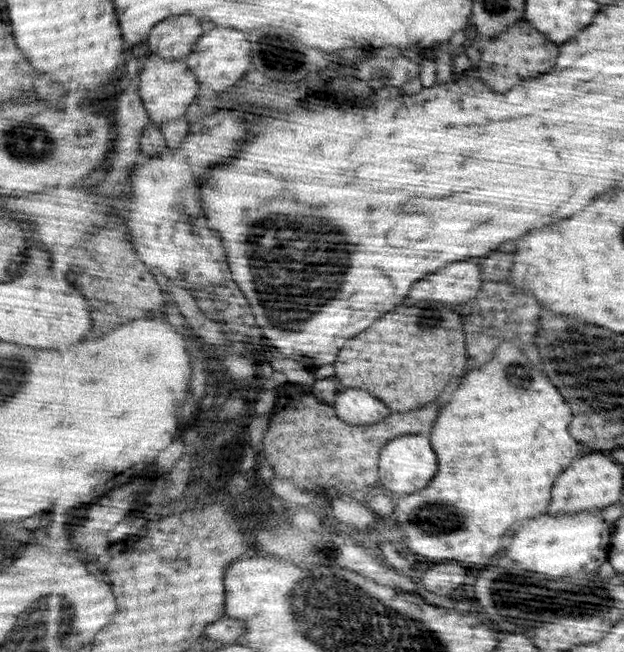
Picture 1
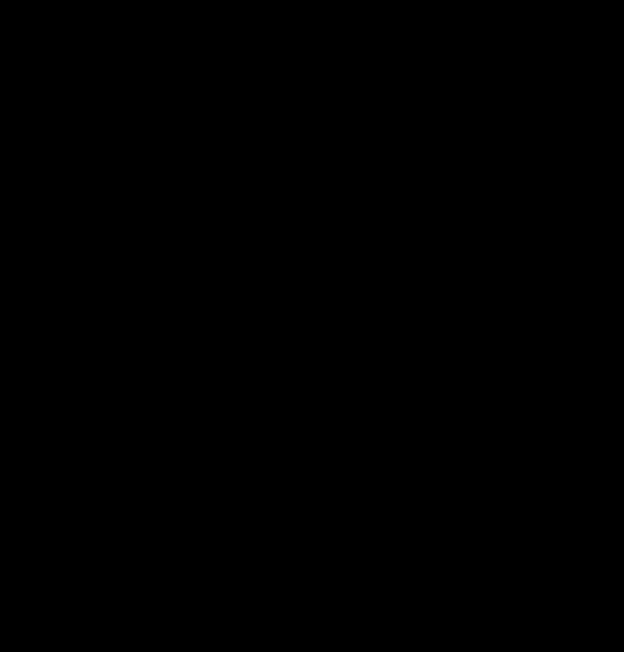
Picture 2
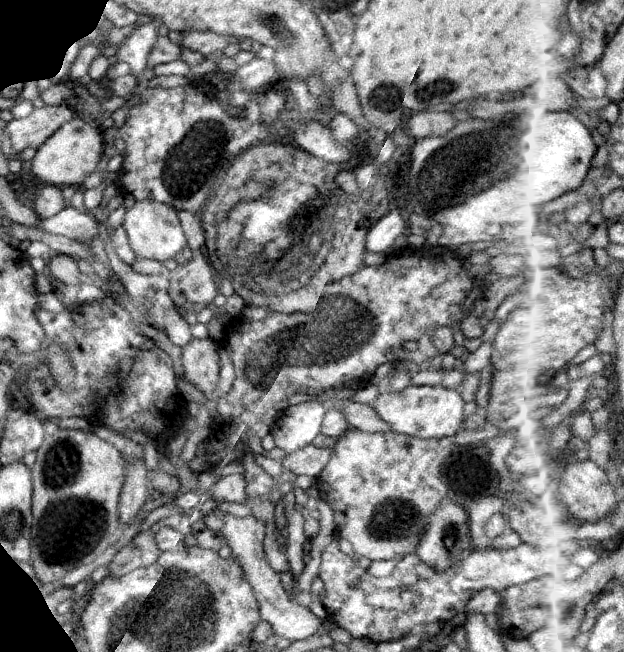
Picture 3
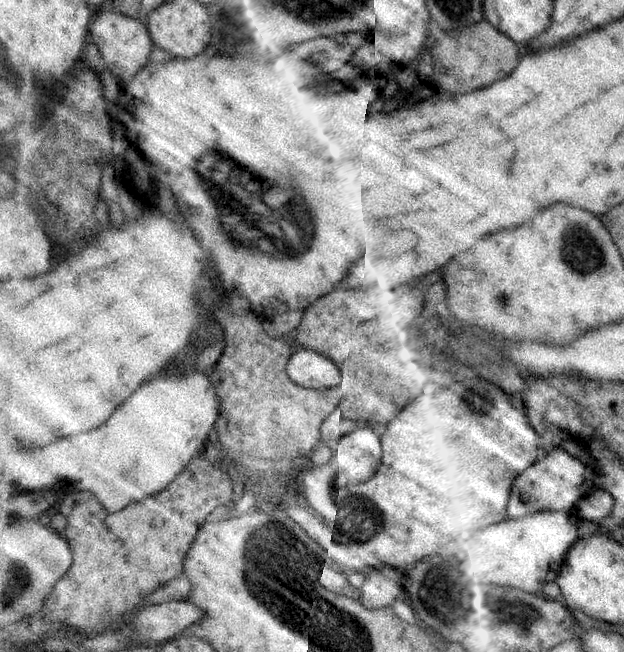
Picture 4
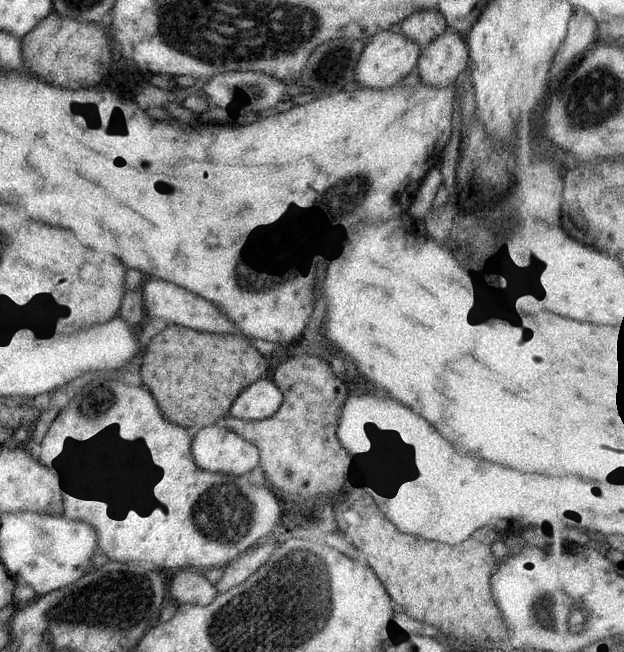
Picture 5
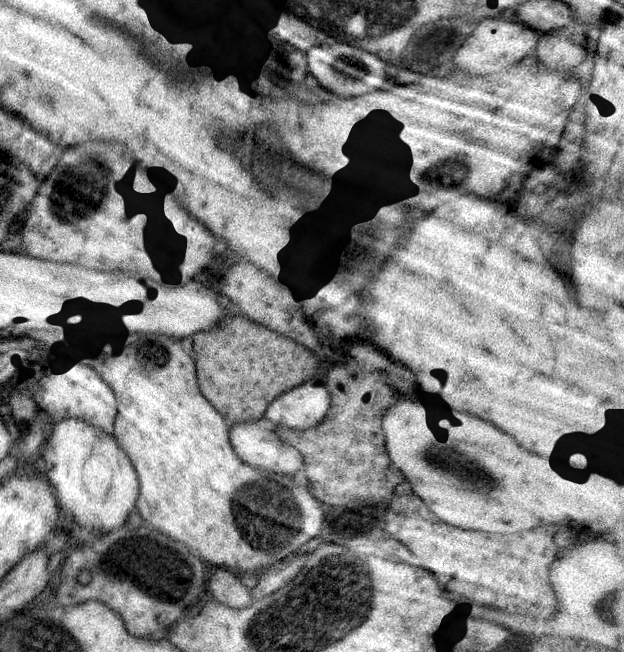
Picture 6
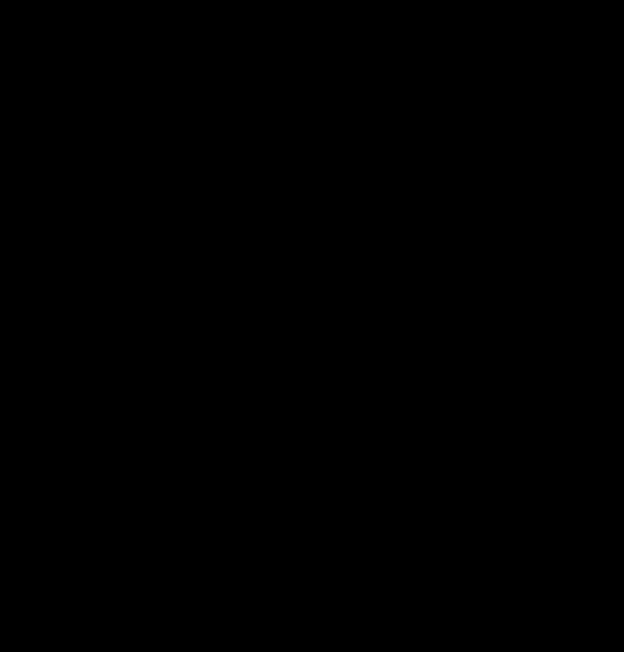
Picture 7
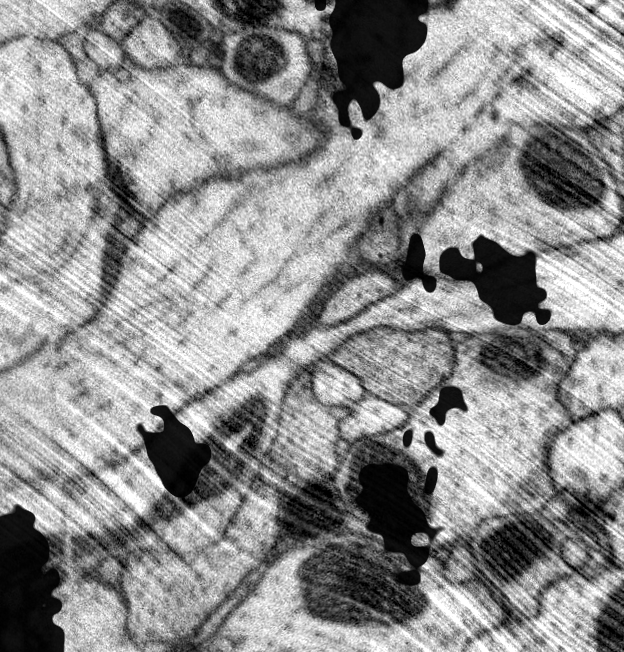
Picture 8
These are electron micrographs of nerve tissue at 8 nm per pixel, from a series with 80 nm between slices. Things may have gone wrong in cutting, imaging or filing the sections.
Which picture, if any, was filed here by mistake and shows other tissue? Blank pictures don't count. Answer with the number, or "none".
3

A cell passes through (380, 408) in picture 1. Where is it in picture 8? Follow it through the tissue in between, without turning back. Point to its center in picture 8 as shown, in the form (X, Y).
(333, 386)

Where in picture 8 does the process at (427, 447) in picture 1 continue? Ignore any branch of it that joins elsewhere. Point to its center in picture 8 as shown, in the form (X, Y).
(374, 415)

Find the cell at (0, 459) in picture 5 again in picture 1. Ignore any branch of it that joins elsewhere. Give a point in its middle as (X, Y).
(593, 483)

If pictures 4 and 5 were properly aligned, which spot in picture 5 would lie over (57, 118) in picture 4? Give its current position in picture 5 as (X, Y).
(495, 144)

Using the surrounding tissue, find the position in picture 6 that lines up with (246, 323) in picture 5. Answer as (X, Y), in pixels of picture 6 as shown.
(309, 319)

